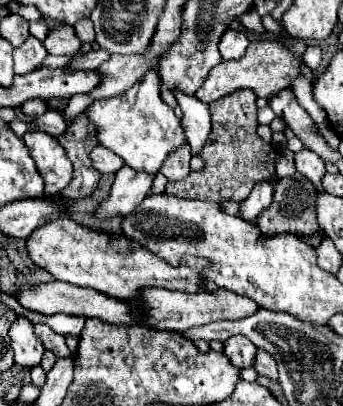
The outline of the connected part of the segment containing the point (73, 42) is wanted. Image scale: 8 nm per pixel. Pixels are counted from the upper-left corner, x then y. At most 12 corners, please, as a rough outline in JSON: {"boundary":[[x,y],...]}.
{"boundary":[[54,27],[44,41],[50,55],[74,55],[80,43],[74,27]]}

